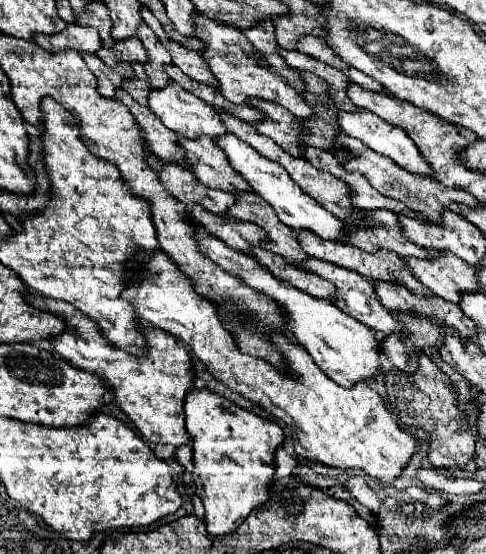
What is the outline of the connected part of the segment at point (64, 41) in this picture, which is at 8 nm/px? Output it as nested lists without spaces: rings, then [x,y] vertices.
[[[69,22],[65,30],[55,32],[55,34],[41,34],[37,32],[33,36],[33,42],[43,46],[45,50],[65,50],[73,48],[77,52],[97,52],[101,48],[101,38],[95,28],[89,26],[79,26],[75,22]]]

